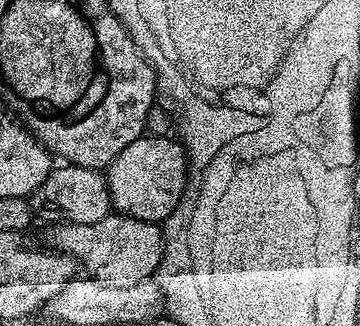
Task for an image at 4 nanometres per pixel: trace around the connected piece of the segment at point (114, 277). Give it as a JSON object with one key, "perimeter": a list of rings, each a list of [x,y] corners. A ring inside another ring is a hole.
{"perimeter":[[[111,213],[103,221],[95,221],[95,225],[59,223],[52,231],[52,246],[56,250],[70,255],[88,278],[98,279],[107,285],[126,287],[154,278],[165,252],[165,232],[158,224],[120,213]]]}

